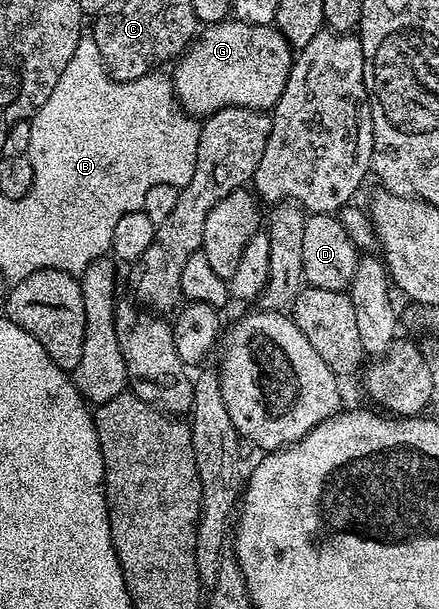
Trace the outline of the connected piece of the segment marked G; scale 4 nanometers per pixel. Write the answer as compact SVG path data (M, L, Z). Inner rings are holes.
M230 17L223 23L208 24L176 60L177 68L171 71L173 92L182 107L194 117L208 117L224 107L246 107L268 112L277 104L287 85L294 58L294 48L280 35L276 26L247 25Z

